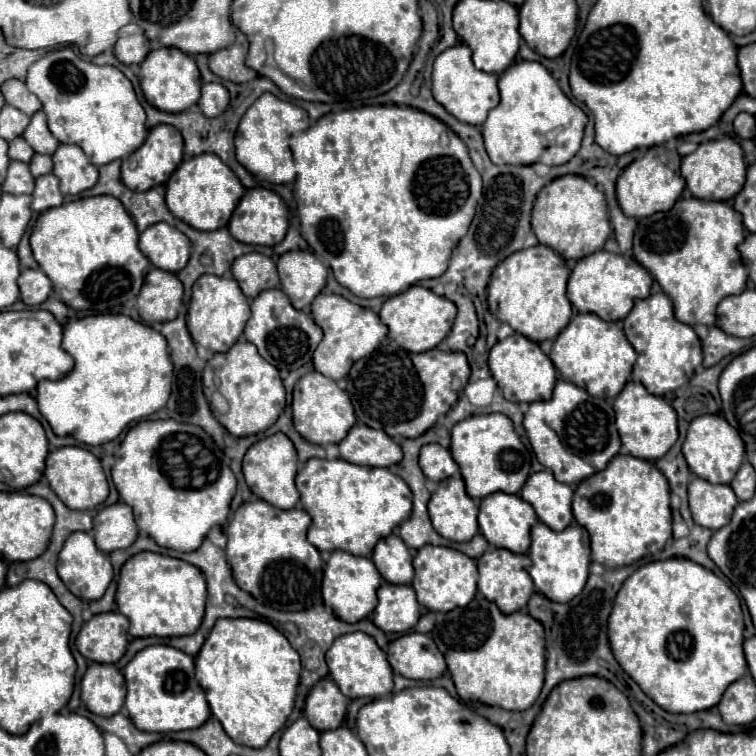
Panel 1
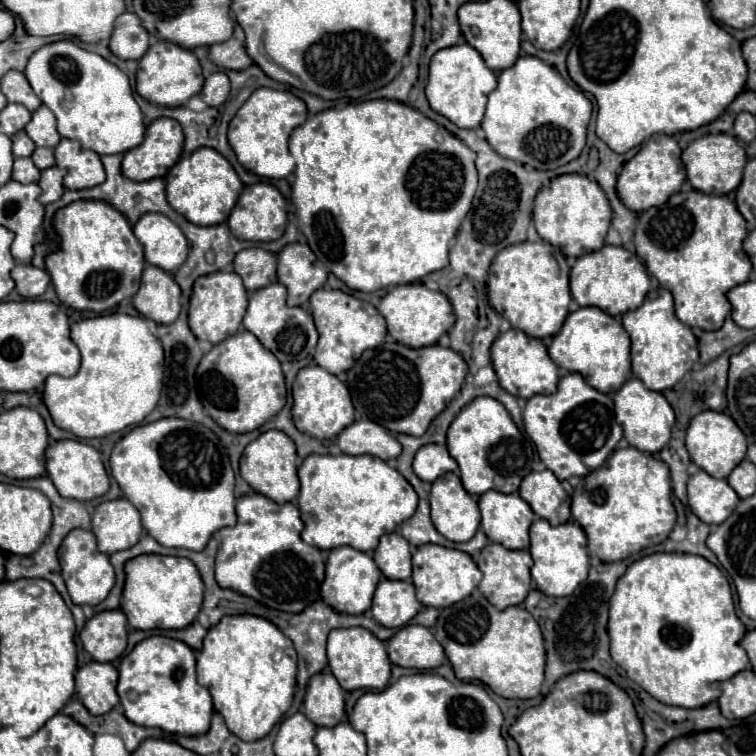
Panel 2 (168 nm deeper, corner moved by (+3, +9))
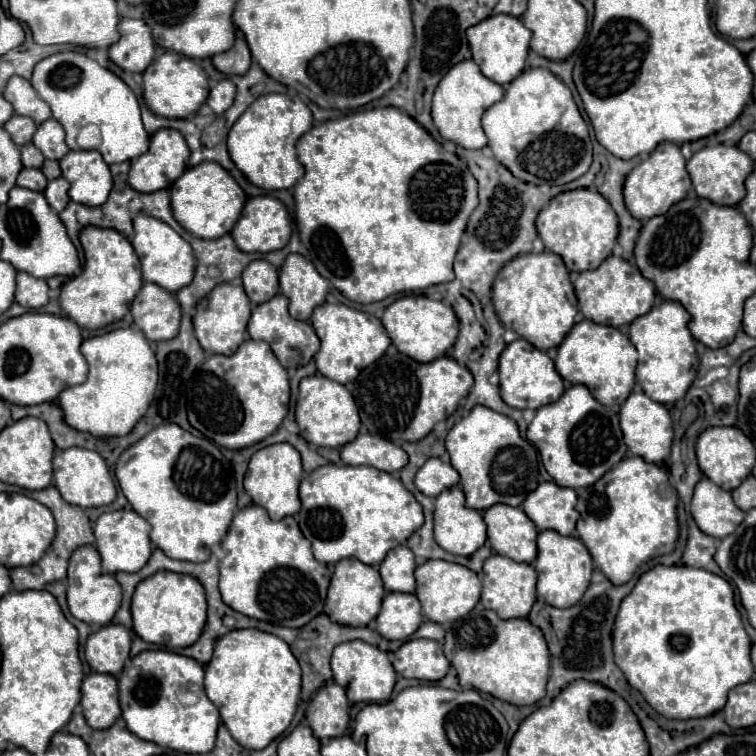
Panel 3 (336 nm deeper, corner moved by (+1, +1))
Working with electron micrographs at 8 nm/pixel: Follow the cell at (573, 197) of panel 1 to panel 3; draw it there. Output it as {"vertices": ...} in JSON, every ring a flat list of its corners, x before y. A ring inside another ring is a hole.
{"vertices":[[575,189,565,191,551,199,551,203,539,211,537,233,545,243,545,249,563,257,569,271,593,271,597,269,613,251,619,235,619,221,609,201,597,191]]}

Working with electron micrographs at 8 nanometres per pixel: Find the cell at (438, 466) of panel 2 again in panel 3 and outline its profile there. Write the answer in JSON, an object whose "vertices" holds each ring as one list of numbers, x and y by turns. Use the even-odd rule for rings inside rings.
{"vertices":[[433,457,415,475,415,487,427,495,437,497,443,489,459,483,459,473,445,461]]}

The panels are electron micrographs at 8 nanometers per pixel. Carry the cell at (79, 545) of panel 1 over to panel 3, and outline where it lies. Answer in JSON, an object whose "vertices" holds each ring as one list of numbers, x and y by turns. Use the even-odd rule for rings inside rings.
{"vertices":[[93,545,79,547,69,561,69,575,67,575,67,603,69,611,75,619,85,621,89,625,109,625,121,605,121,587,113,575,103,575,99,553]]}

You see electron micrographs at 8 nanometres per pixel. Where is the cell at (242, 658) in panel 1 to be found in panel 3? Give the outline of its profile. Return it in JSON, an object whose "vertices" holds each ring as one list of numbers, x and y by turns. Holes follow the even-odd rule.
{"vertices":[[235,629,217,641,213,659,205,665,205,691,219,709,221,721,233,739,245,749,263,749,289,727,295,715,301,693,301,667,289,645,277,635,257,629]]}

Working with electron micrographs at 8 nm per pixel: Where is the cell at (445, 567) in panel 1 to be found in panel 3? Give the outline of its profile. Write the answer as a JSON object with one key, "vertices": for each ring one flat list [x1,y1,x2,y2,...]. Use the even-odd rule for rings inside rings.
{"vertices":[[425,561,415,569,417,577,417,599,421,601,421,611,423,615,433,621,433,623,451,623,463,615,467,615,481,597,481,579,477,573,471,569,457,565,457,563,447,563,447,561]]}

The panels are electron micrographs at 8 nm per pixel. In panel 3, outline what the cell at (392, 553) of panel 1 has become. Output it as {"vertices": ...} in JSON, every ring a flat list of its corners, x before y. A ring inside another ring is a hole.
{"vertices":[[395,547,387,553,385,561,379,565,379,573,387,591,413,593,415,591,415,555,409,547]]}

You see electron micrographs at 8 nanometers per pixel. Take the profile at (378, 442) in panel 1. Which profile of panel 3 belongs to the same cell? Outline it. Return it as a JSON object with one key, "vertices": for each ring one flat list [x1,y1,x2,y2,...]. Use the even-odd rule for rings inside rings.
{"vertices":[[359,435,355,441,341,447,345,465,371,465,387,473,401,471,407,465,407,453,392,441,379,435]]}

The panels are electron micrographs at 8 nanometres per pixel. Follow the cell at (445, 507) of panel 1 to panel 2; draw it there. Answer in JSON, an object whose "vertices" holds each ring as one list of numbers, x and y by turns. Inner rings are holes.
{"vertices":[[455,473,441,475,429,493,431,519,449,541,469,541,481,521,477,501,463,489]]}

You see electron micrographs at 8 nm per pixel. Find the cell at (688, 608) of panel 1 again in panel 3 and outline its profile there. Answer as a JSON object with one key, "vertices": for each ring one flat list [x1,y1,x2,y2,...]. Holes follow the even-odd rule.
{"vertices":[[655,565,643,573,619,607,613,627,613,651,615,663,629,685,635,687,657,713,669,719,713,715,725,707,727,693,733,687,753,679,753,663,749,657,751,639,735,605,733,587,723,577,697,567]]}

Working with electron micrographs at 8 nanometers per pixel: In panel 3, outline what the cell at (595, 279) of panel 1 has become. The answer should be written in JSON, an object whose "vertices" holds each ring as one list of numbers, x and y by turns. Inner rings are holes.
{"vertices":[[607,257,595,271,583,271,573,283,578,310,585,319,611,327,625,327,645,315,655,303,655,285,641,271,621,257]]}

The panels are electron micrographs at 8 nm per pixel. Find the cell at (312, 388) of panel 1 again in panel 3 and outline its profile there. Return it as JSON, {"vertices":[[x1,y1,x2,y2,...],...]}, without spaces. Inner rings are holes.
{"vertices":[[313,375,305,377,299,385,299,399,297,399,297,409,295,409,295,419,299,425,301,437,315,445,315,447,343,447,345,443,353,441,359,433,359,411,353,401,353,395,337,381,331,381,323,375]]}

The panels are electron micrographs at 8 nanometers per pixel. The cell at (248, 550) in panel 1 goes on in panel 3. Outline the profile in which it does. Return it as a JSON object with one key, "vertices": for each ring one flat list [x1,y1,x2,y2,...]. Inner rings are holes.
{"vertices":[[259,505,243,507,235,513,221,549,225,557,219,563,219,591,231,609,283,627,303,627,323,613,331,571,315,561,311,543,303,539,293,517,273,521]]}

